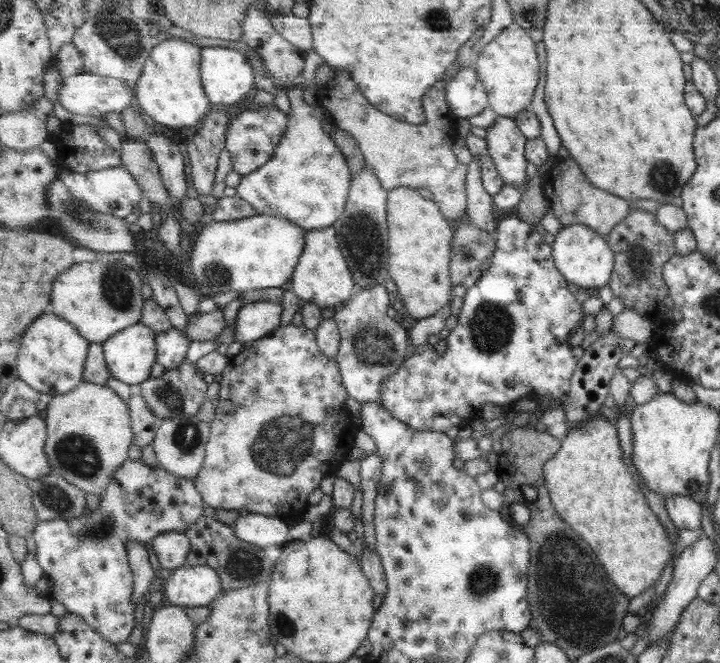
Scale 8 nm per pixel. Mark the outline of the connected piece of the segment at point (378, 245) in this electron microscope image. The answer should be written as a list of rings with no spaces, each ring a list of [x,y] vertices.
[[[367,166],[360,174],[354,176],[351,186],[351,197],[349,198],[347,212],[344,218],[335,224],[339,231],[339,239],[344,254],[355,273],[358,288],[372,288],[384,285],[392,279],[391,275],[391,234],[389,233],[389,193],[383,185],[381,178],[374,170]]]

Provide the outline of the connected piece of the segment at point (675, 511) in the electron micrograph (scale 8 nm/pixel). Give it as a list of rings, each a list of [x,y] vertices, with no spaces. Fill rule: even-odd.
[[[669,496],[664,500],[665,509],[677,529],[701,530],[702,503],[689,496]]]

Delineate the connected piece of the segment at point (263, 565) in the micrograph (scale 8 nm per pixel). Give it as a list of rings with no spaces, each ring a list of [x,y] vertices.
[[[203,516],[195,525],[185,532],[192,541],[192,552],[188,562],[196,565],[210,565],[219,570],[223,578],[222,593],[229,590],[240,590],[273,579],[277,563],[266,554],[266,550],[257,544],[242,540],[237,529],[216,516]]]

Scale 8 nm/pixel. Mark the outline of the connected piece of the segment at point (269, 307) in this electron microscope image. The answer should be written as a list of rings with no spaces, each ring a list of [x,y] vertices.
[[[258,301],[243,304],[235,326],[235,341],[245,345],[268,337],[281,327],[282,314],[284,306],[281,303]]]

